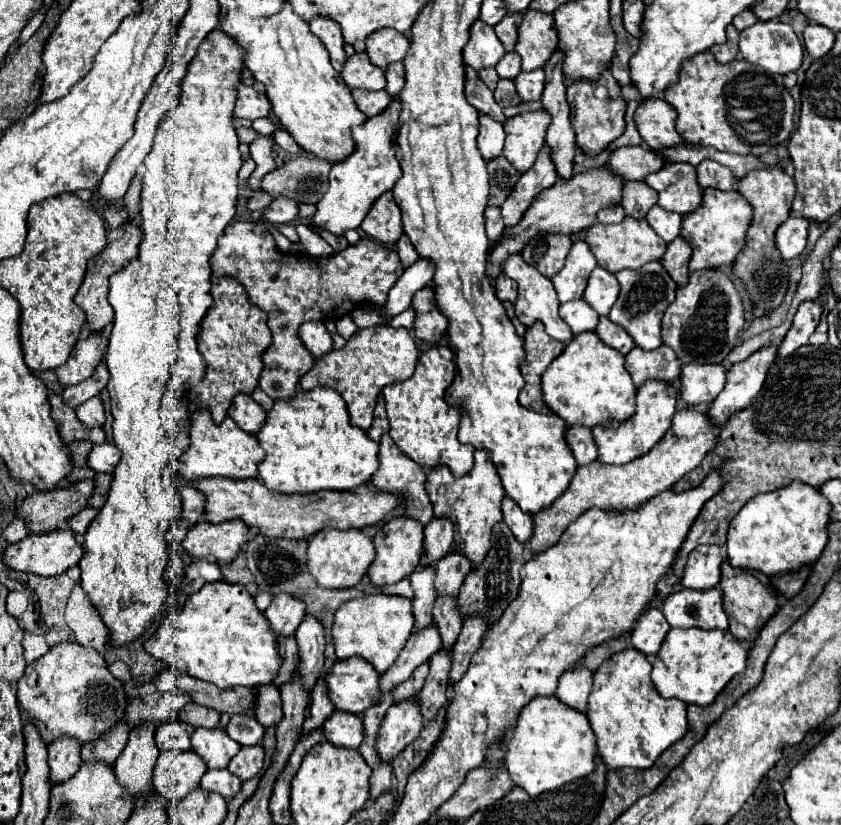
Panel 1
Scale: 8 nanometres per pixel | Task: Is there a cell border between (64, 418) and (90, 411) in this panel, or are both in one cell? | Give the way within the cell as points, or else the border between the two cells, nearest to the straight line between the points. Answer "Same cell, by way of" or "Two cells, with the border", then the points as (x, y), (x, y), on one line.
Two cells, with the border (76, 410), (77, 418), (79, 418), (80, 423), (86, 429), (92, 430), (103, 427)

